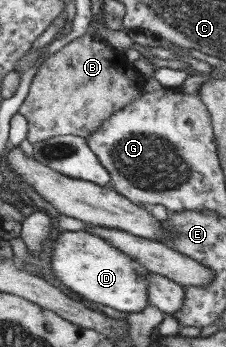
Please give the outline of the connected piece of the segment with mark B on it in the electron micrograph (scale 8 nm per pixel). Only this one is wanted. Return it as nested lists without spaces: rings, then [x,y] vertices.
[[[83,34],[40,63],[20,114],[29,123],[28,140],[33,145],[54,136],[86,138],[107,117],[121,111],[143,93],[144,78],[103,38]]]

